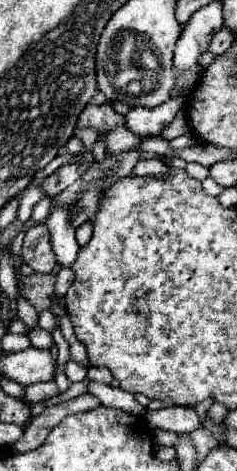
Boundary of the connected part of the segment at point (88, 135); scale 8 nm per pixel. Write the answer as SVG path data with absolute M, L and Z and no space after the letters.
M75 128L74 135L77 136L83 142L83 145L86 146L86 150L90 148L90 154L92 154L91 148L93 144L95 144L95 142L97 142L98 140L98 132L95 129L91 128Z

